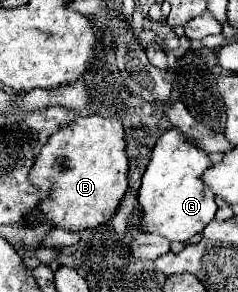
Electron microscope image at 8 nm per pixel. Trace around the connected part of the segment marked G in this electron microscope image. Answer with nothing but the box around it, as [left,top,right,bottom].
[138,129,216,243]

